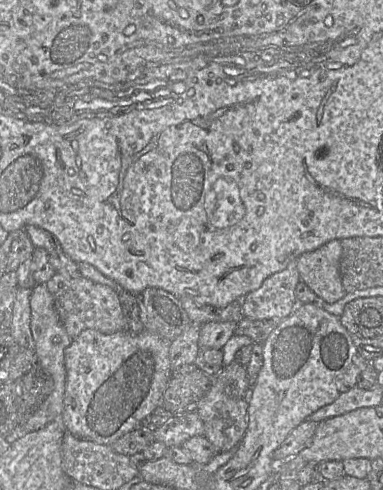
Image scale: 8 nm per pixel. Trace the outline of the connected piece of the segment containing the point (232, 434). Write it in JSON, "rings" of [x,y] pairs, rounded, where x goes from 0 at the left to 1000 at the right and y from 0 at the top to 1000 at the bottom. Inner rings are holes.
{"rings":[[[559,773],[554,776],[543,800],[517,822],[512,841],[533,867],[533,892],[561,912],[567,924],[590,922],[629,902],[645,876],[645,839],[648,818],[640,812],[608,812],[593,808],[582,796],[567,790]]]}

